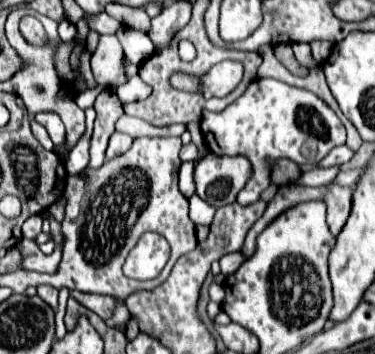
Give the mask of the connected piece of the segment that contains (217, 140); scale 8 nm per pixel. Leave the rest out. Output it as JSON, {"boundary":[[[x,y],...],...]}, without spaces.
{"boundary":[[[254,79],[246,93],[222,113],[204,110],[200,131],[214,155],[242,155],[250,161],[252,175],[236,197],[240,205],[258,201],[260,193],[270,185],[270,171],[266,167],[268,157],[286,157],[298,165],[316,165],[334,147],[346,143],[342,121],[318,95],[276,79]]]}

